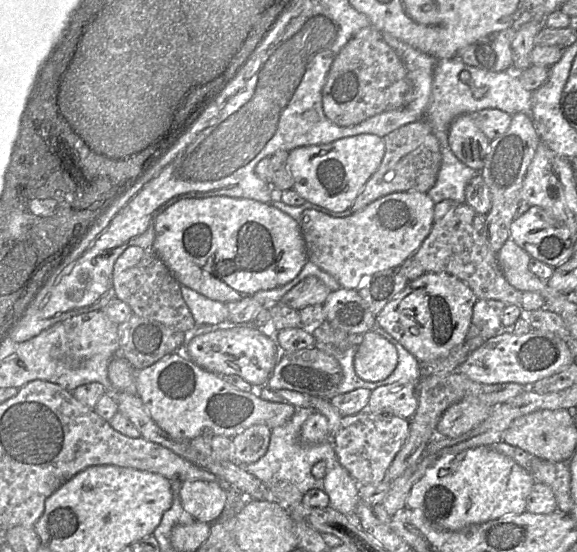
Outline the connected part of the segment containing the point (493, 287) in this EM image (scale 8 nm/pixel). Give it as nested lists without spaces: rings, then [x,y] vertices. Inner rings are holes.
[[[460,203],[449,215],[434,221],[426,243],[420,245],[412,258],[422,266],[425,273],[446,272],[457,277],[469,286],[478,299],[493,299],[505,305],[520,305],[522,292],[510,285],[504,277],[498,264],[497,253],[490,248],[482,231],[476,231],[472,225],[474,216],[475,210],[471,206]]]

